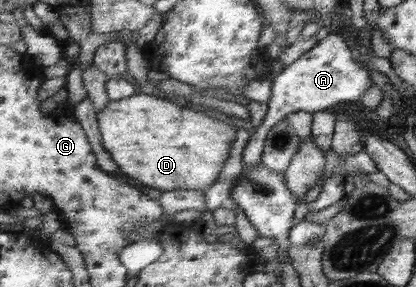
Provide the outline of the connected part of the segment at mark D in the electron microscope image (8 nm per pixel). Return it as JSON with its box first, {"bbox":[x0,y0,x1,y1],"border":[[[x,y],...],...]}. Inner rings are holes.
{"bbox":[97,93,237,192],"border":[[[143,93],[123,100],[111,100],[106,109],[98,113],[97,118],[104,147],[112,154],[113,161],[120,165],[124,176],[161,192],[207,190],[218,180],[224,163],[231,158],[231,151],[237,140],[236,126],[210,118],[199,112],[198,107],[191,108],[174,100],[161,100],[157,96]]]}

